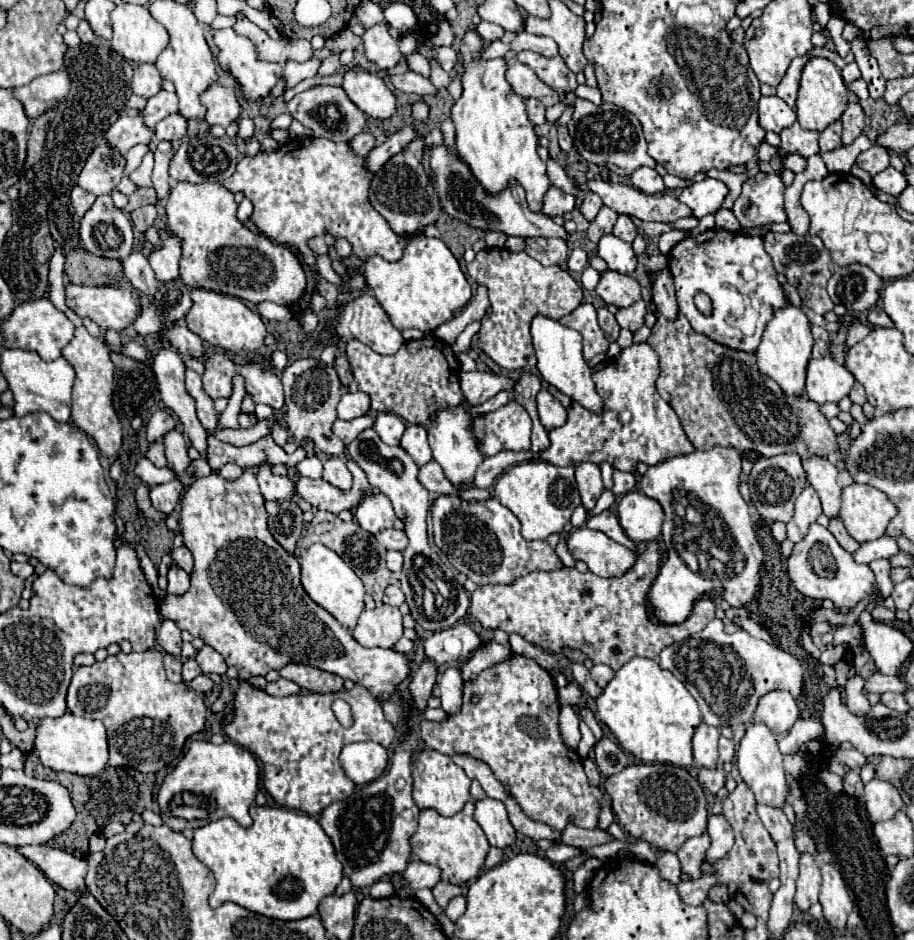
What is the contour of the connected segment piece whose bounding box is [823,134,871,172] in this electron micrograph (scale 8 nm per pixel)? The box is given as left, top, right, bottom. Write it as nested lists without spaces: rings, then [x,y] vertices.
[[[861,134],[849,146],[839,148],[839,150],[833,150],[833,152],[825,152],[823,154],[823,160],[827,162],[829,172],[849,172],[851,166],[855,164],[857,154],[863,152],[863,150],[869,150],[869,148],[871,148],[871,140],[865,134]]]

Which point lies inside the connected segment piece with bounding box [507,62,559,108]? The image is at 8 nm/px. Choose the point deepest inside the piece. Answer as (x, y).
(523, 80)

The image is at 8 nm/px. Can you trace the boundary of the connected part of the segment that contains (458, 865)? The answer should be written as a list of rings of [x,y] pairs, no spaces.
[[[471,800],[455,816],[441,816],[437,810],[421,810],[419,826],[411,838],[413,858],[439,866],[443,872],[441,878],[449,880],[451,884],[467,884],[469,880],[477,878],[489,852],[489,842],[485,840],[481,826],[473,820],[473,810],[475,804]]]

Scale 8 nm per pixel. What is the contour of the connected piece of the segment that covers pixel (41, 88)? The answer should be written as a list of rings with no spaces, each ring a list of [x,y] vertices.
[[[57,70],[45,76],[35,78],[31,84],[15,88],[15,96],[23,102],[25,114],[29,118],[37,118],[47,110],[55,108],[61,100],[69,96],[71,78],[67,70]]]

